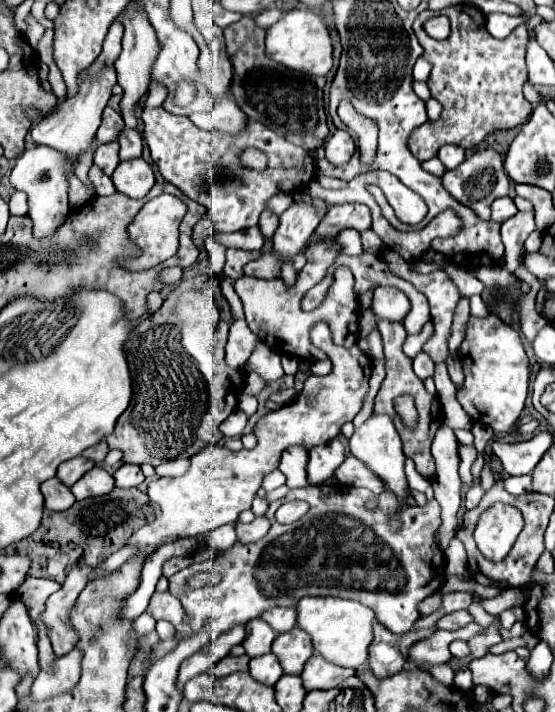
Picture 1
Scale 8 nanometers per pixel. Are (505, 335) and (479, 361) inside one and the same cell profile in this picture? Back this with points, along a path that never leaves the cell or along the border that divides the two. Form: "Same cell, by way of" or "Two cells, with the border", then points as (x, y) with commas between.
Same cell, by way of (503, 342)

